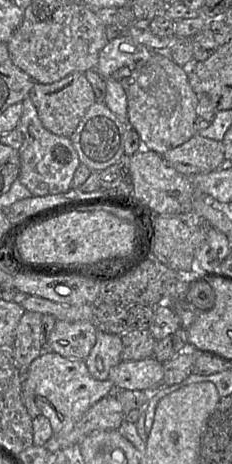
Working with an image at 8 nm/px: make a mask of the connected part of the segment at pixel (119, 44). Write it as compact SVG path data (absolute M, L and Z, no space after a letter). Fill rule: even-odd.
M121 34L108 41L100 51L96 71L104 79L121 79L131 75L139 62L146 62L153 50Z

